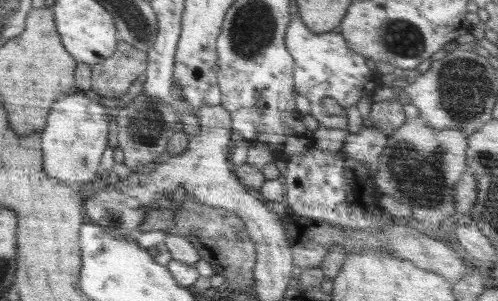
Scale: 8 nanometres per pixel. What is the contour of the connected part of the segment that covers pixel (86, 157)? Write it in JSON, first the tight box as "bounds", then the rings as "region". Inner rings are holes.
{"bounds":[44,90,108,186],"region":[[[82,90],[65,95],[53,104],[48,117],[48,131],[44,135],[44,163],[47,175],[73,186],[75,183],[94,182],[103,154],[108,145],[108,115],[98,101],[86,99]]]}

